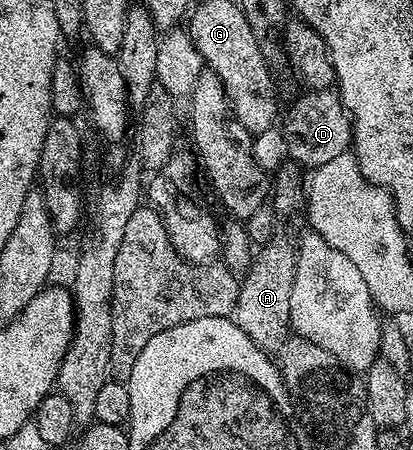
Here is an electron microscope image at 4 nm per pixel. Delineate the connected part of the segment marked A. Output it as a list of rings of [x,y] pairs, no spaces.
[[[281,233],[274,235],[271,241],[262,244],[256,252],[252,266],[249,267],[240,282],[239,301],[235,301],[235,309],[231,316],[233,323],[239,325],[239,329],[243,329],[243,333],[246,333],[257,347],[270,355],[282,352],[291,337],[289,325],[291,321],[291,289],[295,285],[297,248],[294,240],[284,239],[283,235]]]

